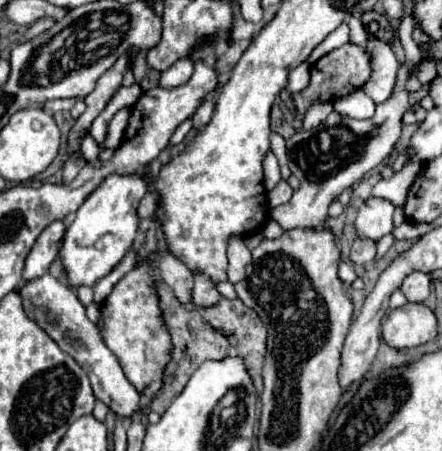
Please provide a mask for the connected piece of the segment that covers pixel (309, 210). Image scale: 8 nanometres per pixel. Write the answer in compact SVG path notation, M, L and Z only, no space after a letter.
M403 65L397 73L397 87L391 99L387 99L383 105L377 105L377 113L371 121L349 119L347 115L337 115L337 111L333 111L319 127L295 133L291 139L287 139L289 169L301 181L301 187L285 205L271 209L273 219L283 229L321 227L327 219L329 203L337 199L347 187L357 183L369 169L377 167L389 157L401 135L401 117L409 109L405 79L407 67Z

